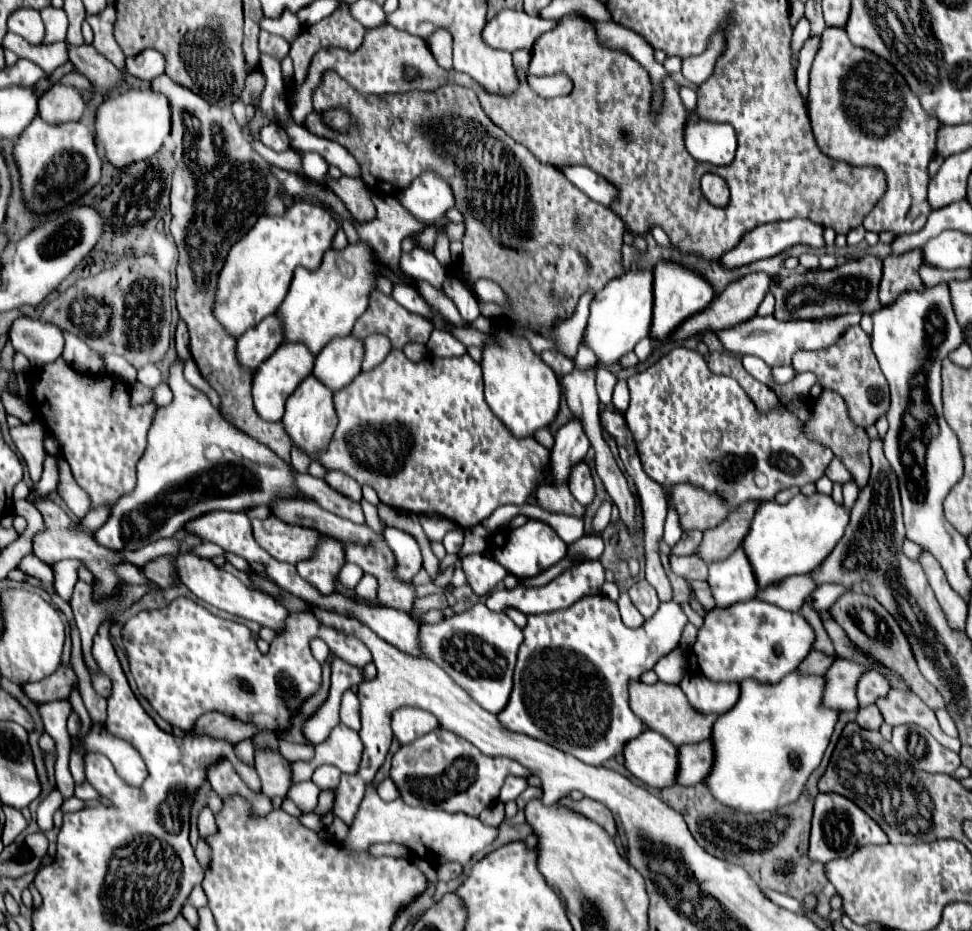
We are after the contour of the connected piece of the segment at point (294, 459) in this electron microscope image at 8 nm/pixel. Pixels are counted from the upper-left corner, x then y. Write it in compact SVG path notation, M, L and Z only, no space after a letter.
M293 448L291 450L291 466L297 472L309 472L309 464L311 464L311 458L307 454L299 452L299 448Z

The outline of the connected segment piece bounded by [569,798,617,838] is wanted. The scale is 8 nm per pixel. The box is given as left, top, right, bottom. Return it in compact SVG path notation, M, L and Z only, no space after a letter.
M583 798L579 802L569 802L577 812L585 814L587 818L591 818L593 822L597 822L611 838L617 836L617 828L615 828L615 820L613 820L613 814L609 812L607 806L603 806L601 802L595 802L591 798Z

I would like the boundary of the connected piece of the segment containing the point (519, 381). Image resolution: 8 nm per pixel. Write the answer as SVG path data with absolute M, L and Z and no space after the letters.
M497 328L495 336L499 344L483 348L485 402L515 438L533 438L537 430L551 428L555 422L561 404L561 386L541 356L531 352L527 340L517 338L507 328Z

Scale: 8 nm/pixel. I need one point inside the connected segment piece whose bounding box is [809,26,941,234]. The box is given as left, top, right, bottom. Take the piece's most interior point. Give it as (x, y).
(865, 114)

